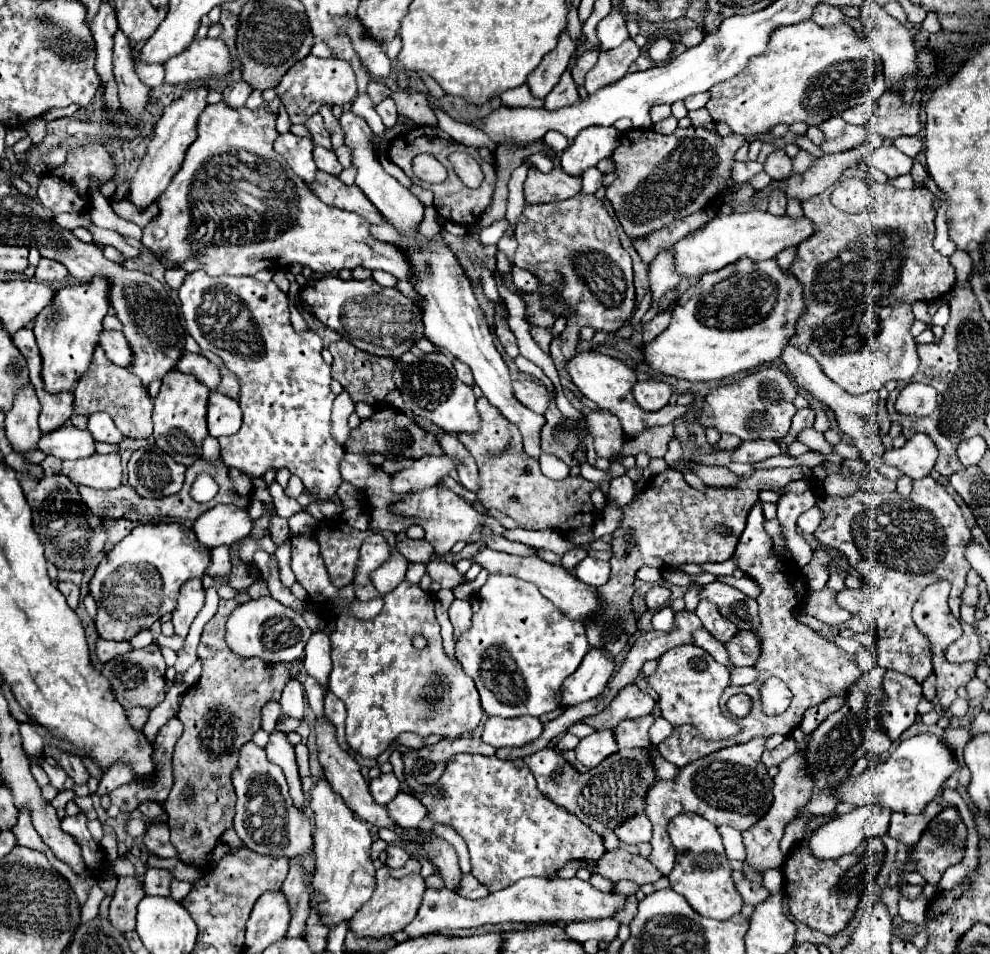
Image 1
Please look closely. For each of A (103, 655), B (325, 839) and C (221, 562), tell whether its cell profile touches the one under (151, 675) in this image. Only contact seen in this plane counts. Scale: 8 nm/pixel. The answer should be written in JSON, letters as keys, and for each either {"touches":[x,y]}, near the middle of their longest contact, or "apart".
{"A":{"touches":[118,655]},"B":"apart","C":"apart"}

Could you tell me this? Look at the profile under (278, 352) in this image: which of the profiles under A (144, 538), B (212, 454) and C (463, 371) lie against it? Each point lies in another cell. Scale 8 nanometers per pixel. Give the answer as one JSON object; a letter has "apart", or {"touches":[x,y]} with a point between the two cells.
{"A":"apart","B":{"touches":[219,448]},"C":"apart"}

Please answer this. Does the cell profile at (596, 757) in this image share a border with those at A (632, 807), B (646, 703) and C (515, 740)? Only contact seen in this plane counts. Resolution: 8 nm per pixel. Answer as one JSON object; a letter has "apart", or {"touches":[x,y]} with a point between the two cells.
{"A":{"touches":[602,759]},"B":{"touches":[604,729]},"C":"apart"}

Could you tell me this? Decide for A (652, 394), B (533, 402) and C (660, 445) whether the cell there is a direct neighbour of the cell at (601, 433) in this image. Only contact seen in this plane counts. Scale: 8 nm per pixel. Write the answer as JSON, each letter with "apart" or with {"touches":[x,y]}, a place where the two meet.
{"A":"apart","B":"apart","C":{"touches":[621,448]}}

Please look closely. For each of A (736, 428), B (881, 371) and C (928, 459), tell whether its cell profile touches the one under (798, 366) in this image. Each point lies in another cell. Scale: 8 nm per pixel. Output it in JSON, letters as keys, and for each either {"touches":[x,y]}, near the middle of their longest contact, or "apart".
{"A":{"touches":[793,379]},"B":{"touches":[835,382]},"C":{"touches":[890,463]}}

